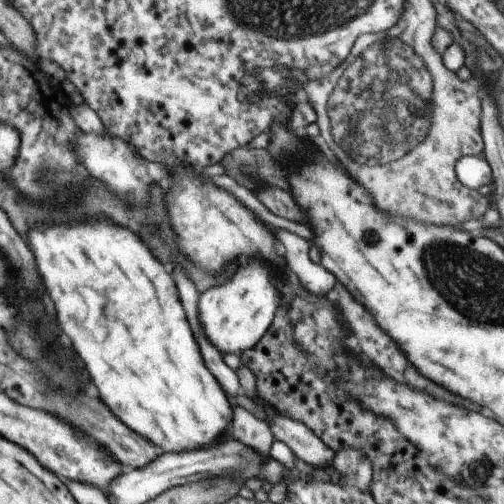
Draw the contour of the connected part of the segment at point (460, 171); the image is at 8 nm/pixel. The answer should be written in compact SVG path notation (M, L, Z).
M478 155L459 157L454 164L454 173L457 180L467 188L477 190L492 181L492 172L486 160Z

